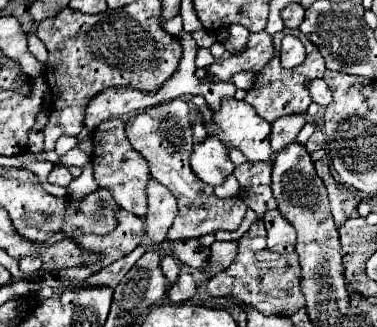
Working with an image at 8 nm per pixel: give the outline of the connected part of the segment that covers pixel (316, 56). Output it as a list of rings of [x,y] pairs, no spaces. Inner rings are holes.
[[[285,28],[285,30],[277,32],[277,34],[273,34],[273,44],[275,44],[275,56],[273,56],[273,60],[255,76],[255,84],[253,84],[251,90],[247,90],[247,96],[245,96],[245,102],[249,102],[249,104],[257,110],[257,114],[259,114],[261,118],[265,118],[267,122],[273,122],[273,120],[277,120],[279,116],[285,116],[285,114],[305,112],[305,110],[309,108],[309,104],[311,104],[309,82],[315,80],[315,78],[323,78],[323,74],[325,74],[325,60],[323,60],[323,56],[321,56],[319,48],[317,48],[301,30]],[[287,34],[297,36],[297,38],[303,42],[303,46],[307,48],[307,58],[303,60],[303,64],[299,64],[297,68],[291,68],[291,70],[283,68],[281,62],[279,62],[281,40],[283,40],[283,36],[287,36]]]

